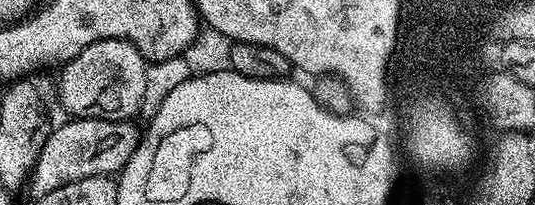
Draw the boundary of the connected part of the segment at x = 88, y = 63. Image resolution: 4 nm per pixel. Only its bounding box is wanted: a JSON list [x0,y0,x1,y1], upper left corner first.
[60,39,146,119]

